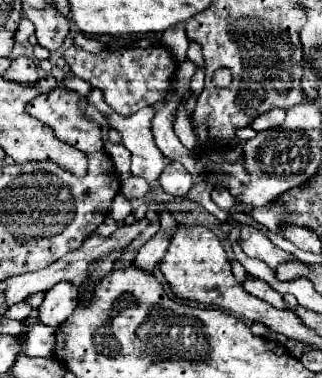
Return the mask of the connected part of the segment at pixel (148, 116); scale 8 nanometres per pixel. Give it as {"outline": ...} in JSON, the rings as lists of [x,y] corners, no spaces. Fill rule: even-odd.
{"outline":[[[91,89],[89,93],[89,105],[93,105],[99,113],[105,115],[107,119],[107,125],[115,131],[121,133],[123,137],[123,145],[131,151],[133,159],[131,159],[131,173],[133,175],[139,175],[143,179],[147,179],[151,185],[159,179],[159,175],[163,173],[163,169],[167,167],[169,159],[165,159],[165,155],[161,155],[161,151],[157,151],[157,145],[155,145],[155,139],[153,139],[153,133],[151,133],[151,121],[153,121],[153,115],[155,115],[155,109],[153,107],[145,107],[141,111],[137,111],[135,115],[129,115],[129,117],[119,117],[103,99],[103,91],[101,89]]]}

